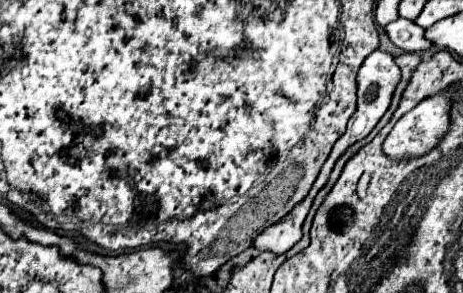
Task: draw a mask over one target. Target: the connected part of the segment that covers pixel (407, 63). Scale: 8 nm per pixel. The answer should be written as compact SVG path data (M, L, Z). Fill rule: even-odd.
M402 53L402 55L396 57L396 63L398 63L402 75L400 75L400 83L398 83L398 87L396 87L394 93L400 95L404 91L404 87L406 87L406 83L408 83L408 79L410 79L410 75L412 75L412 71L420 63L420 57L416 53Z

